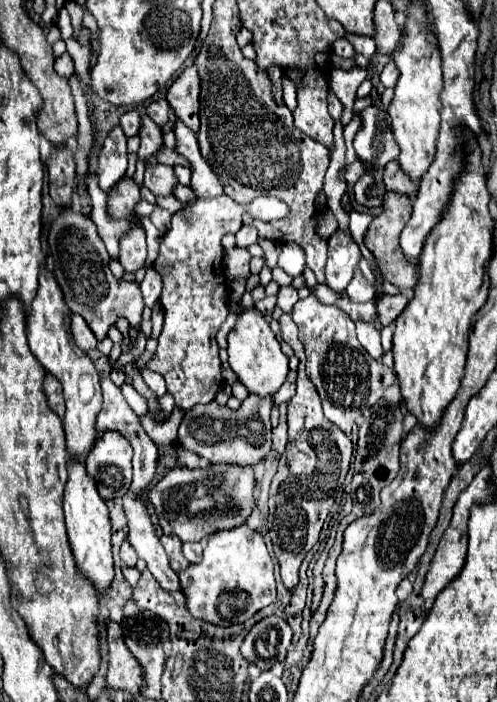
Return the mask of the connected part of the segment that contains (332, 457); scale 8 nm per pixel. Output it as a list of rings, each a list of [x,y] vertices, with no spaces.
[[[283,314],[279,318],[279,324],[283,340],[295,350],[295,356],[299,358],[299,376],[297,394],[289,400],[287,406],[289,442],[269,488],[269,534],[281,566],[281,580],[291,590],[299,582],[297,572],[305,554],[319,540],[323,520],[335,502],[335,490],[343,484],[347,476],[353,456],[353,444],[341,430],[337,430],[337,426],[333,426],[333,422],[323,416],[319,394],[305,374],[305,354],[303,344],[297,338],[297,324],[289,314]]]

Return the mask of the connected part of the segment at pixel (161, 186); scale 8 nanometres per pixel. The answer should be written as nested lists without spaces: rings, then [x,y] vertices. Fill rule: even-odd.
[[[149,160],[145,162],[145,186],[153,192],[153,194],[171,194],[173,186],[177,184],[173,168],[165,166],[165,164],[149,164]]]

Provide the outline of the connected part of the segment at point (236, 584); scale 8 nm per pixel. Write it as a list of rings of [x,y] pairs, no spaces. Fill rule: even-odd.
[[[247,524],[211,534],[203,546],[203,560],[183,570],[179,580],[187,598],[185,608],[195,618],[221,626],[231,622],[241,624],[275,600],[273,560],[267,552],[263,536]]]

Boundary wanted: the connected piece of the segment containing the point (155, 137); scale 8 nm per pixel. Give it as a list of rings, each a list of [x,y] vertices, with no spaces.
[[[141,116],[139,140],[141,140],[141,146],[139,146],[139,152],[137,152],[137,154],[139,154],[141,160],[153,156],[153,154],[159,150],[159,144],[163,142],[159,126],[157,126],[149,116]]]

